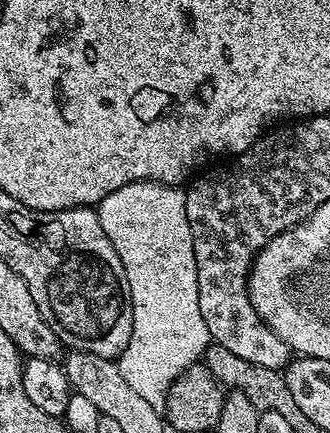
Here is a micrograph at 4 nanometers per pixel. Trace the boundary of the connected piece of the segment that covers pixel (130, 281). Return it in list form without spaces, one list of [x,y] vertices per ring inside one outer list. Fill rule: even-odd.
[[[131,183],[114,189],[98,204],[102,229],[114,245],[114,253],[122,261],[128,297],[132,301],[132,328],[130,341],[119,355],[122,377],[141,397],[154,408],[165,406],[168,390],[173,383],[203,356],[212,343],[212,335],[202,321],[198,309],[198,269],[194,257],[194,241],[190,221],[186,217],[186,194],[179,186],[170,183]]]

